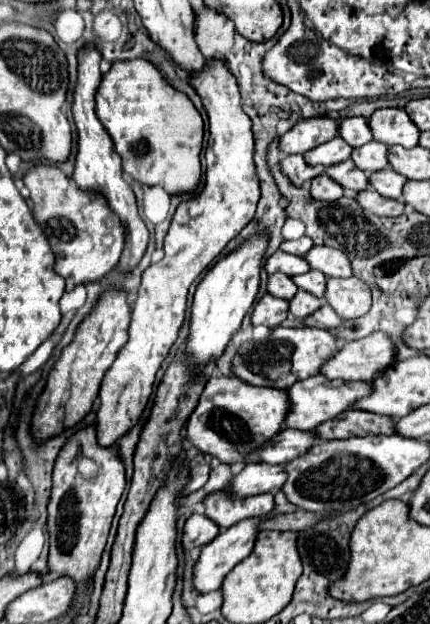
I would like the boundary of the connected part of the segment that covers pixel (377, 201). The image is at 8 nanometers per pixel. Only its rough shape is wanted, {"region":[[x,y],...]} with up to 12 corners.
{"region":[[373,189],[355,195],[363,209],[379,217],[399,217],[403,201],[381,197]]}

